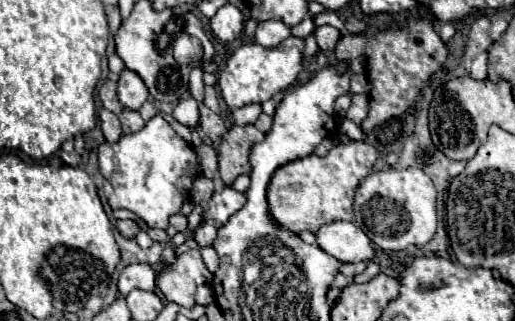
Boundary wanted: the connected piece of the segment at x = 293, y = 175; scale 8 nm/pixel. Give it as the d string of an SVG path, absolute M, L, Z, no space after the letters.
M349 141L335 145L325 157L309 155L305 159L297 159L279 167L273 173L267 189L267 201L273 219L293 233L317 233L321 225L335 219L351 221L355 189L371 173L375 161L377 151L373 145L365 141Z

